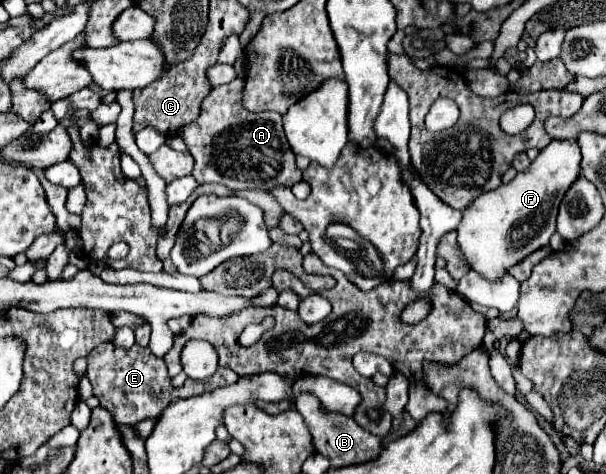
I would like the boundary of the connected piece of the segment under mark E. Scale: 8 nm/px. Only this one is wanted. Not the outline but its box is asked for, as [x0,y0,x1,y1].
[86,342,240,426]

